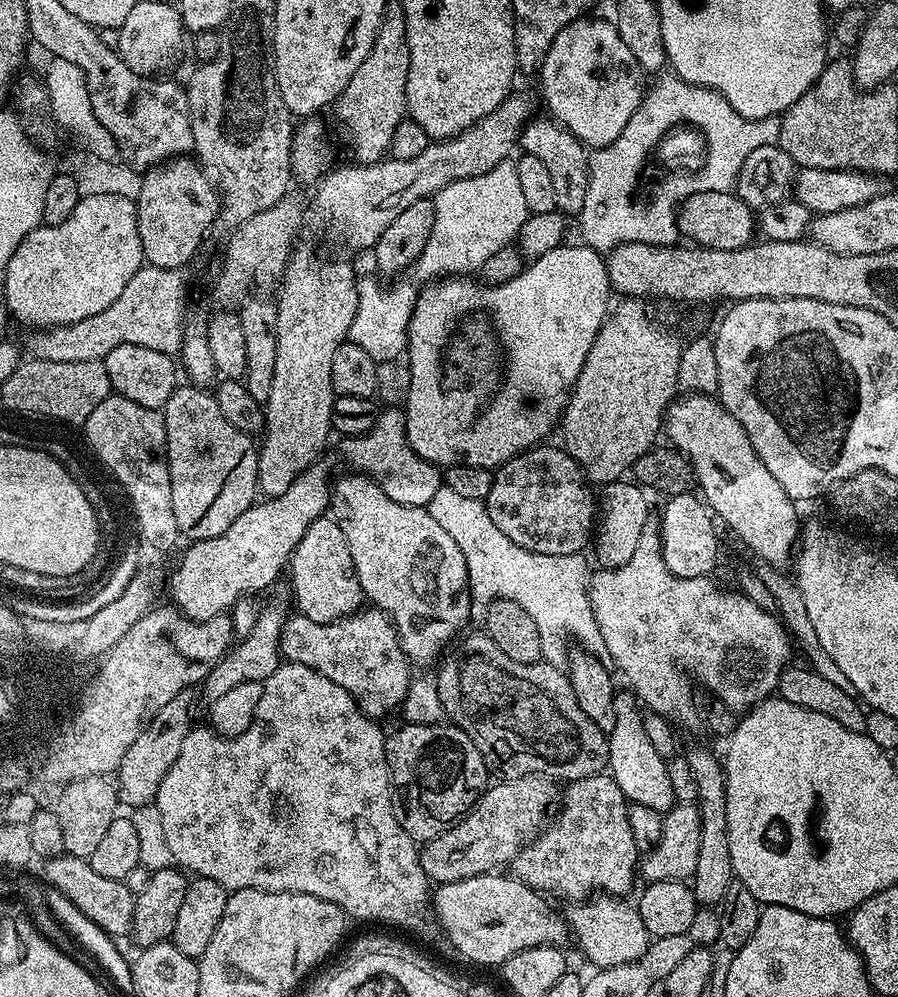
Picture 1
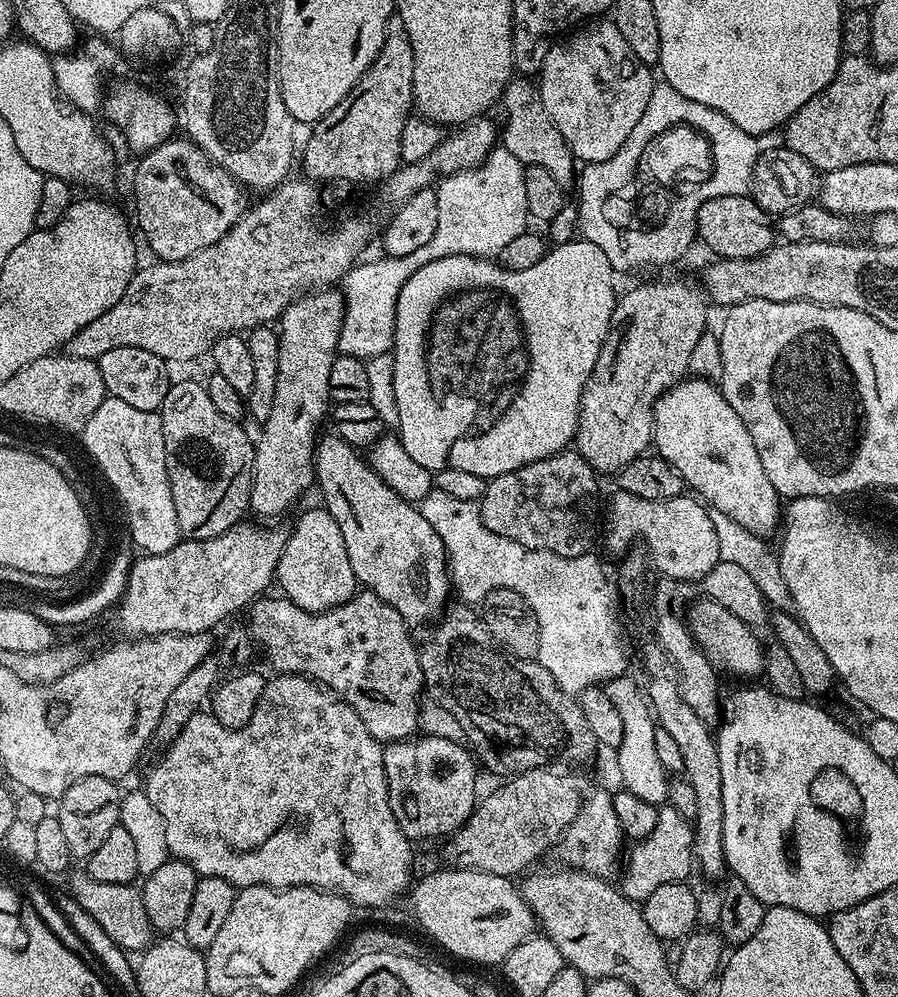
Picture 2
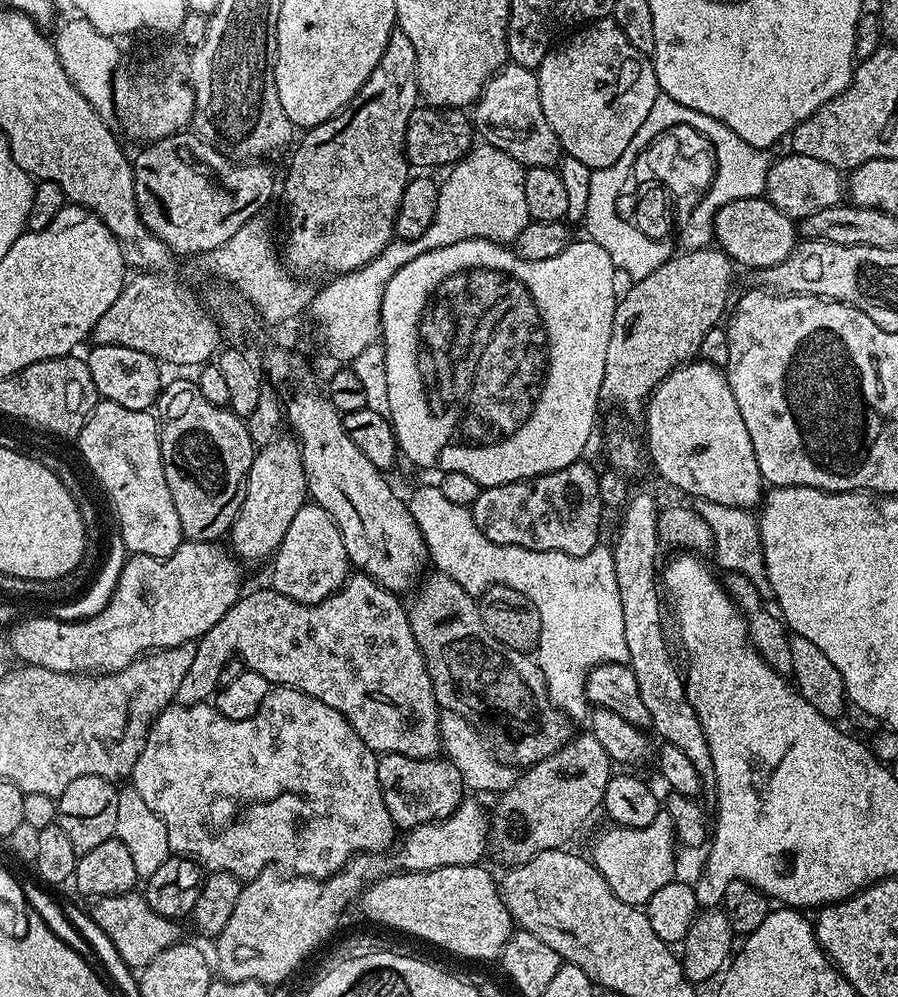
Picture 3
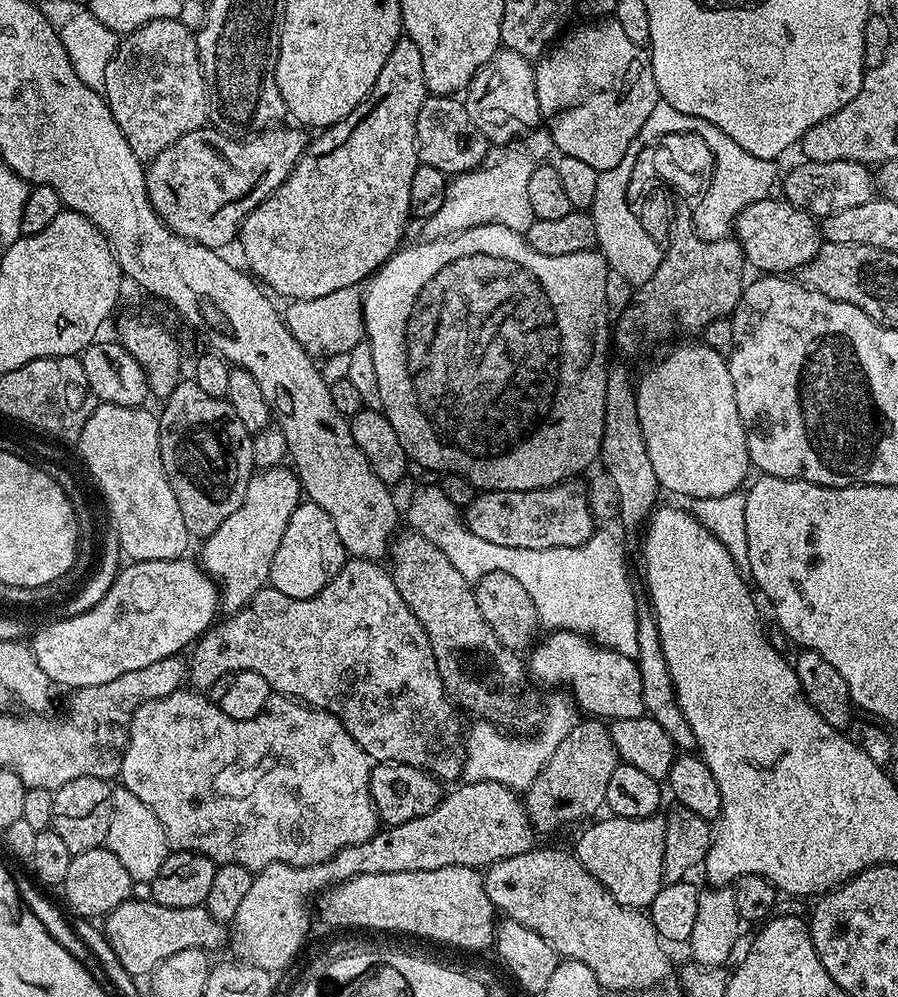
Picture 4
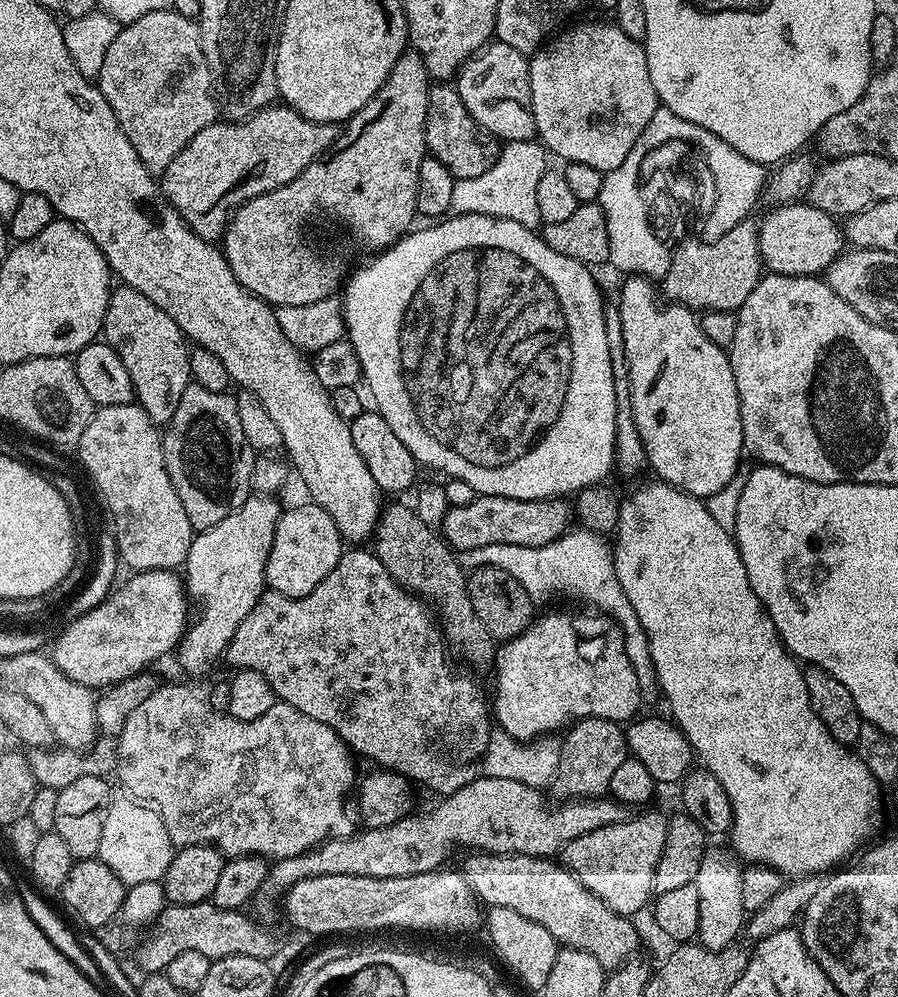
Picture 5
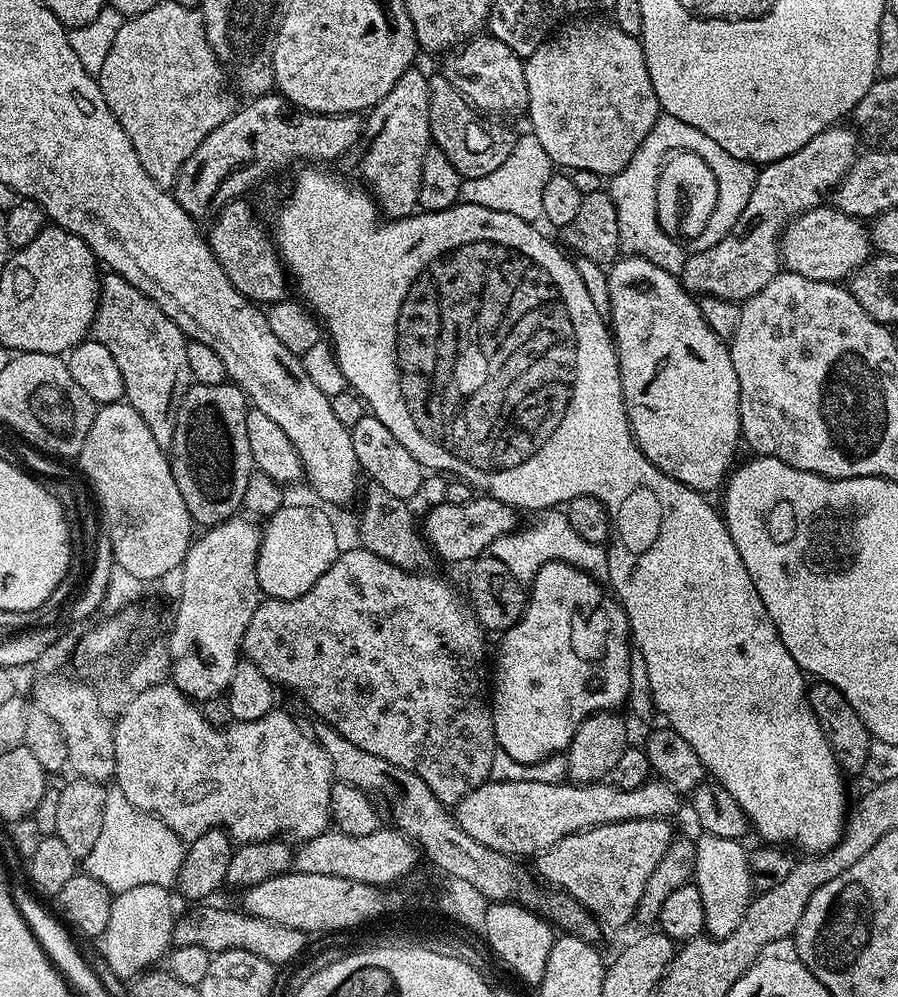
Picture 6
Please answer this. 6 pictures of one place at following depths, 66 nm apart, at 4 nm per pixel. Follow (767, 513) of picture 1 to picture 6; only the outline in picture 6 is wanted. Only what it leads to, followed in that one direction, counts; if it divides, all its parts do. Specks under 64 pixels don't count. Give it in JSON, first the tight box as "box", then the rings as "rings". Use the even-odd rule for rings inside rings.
{"box":[607,255,742,494],"rings":[[[621,255],[607,269],[610,296],[610,331],[614,337],[616,345],[616,357],[618,358],[618,367],[620,368],[620,381],[624,391],[624,409],[628,415],[628,424],[632,427],[632,436],[636,439],[637,446],[642,450],[642,454],[662,474],[682,482],[682,486],[690,486],[696,492],[712,494],[716,487],[719,489],[725,483],[730,469],[733,467],[732,459],[736,456],[736,447],[741,447],[742,437],[740,434],[740,391],[738,390],[738,374],[734,374],[734,362],[729,345],[706,326],[706,318],[702,318],[702,310],[699,303],[694,299],[693,293],[687,292],[684,285],[673,273],[662,270],[662,266],[654,266],[641,256]]]}

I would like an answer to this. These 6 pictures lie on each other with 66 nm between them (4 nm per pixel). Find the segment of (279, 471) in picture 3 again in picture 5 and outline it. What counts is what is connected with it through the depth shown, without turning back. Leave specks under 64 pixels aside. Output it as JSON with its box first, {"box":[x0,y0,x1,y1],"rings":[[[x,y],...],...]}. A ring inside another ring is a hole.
{"box":[180,495,282,676],"rings":[[[249,495],[248,501],[238,510],[226,514],[218,526],[210,526],[197,531],[192,538],[192,545],[186,554],[182,565],[184,587],[191,599],[200,603],[200,609],[195,609],[190,623],[184,629],[184,637],[180,639],[180,668],[192,676],[204,676],[211,670],[214,661],[223,655],[228,643],[234,638],[234,630],[242,626],[242,618],[254,610],[258,598],[266,591],[266,562],[270,558],[270,546],[274,544],[274,530],[278,526],[278,518],[282,511],[276,496]]]}

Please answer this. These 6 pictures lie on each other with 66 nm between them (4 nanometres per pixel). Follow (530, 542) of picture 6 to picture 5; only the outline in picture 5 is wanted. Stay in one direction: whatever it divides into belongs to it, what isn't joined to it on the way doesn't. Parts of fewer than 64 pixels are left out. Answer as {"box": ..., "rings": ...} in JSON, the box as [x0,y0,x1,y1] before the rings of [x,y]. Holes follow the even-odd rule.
{"box":[462,527,651,680],"rings":[[[577,527],[541,548],[505,544],[475,548],[463,553],[462,564],[468,570],[480,568],[483,564],[506,570],[511,576],[518,578],[518,582],[526,590],[526,594],[532,596],[533,601],[540,602],[543,596],[552,596],[555,592],[569,592],[570,595],[585,600],[588,603],[585,605],[599,610],[603,615],[611,616],[621,630],[629,653],[634,654],[635,665],[644,664],[644,680],[648,680],[648,661],[651,660],[648,634],[642,630],[638,614],[634,614],[634,606],[630,606],[630,598],[626,598],[618,582],[618,574],[614,574],[613,545],[604,540],[607,539],[599,532],[589,532],[586,528]]]}

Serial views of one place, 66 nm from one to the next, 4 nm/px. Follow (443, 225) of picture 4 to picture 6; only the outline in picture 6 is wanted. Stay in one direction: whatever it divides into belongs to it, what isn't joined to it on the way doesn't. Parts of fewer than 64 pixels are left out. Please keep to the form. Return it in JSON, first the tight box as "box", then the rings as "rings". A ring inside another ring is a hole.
{"box":[460,134,553,222],"rings":[[[520,134],[510,158],[506,158],[498,170],[483,178],[461,179],[460,200],[465,204],[486,206],[486,210],[502,210],[502,214],[514,214],[514,218],[536,222],[542,217],[542,190],[553,174],[552,159],[546,150],[542,150],[542,142],[531,134]]]}

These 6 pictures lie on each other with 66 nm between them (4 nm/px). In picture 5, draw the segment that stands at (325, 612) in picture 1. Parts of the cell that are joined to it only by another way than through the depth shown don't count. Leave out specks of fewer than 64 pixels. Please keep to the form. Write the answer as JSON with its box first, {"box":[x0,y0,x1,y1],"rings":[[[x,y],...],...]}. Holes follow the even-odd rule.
{"box":[265,502,342,598],"rings":[[[305,502],[297,508],[285,507],[274,530],[274,544],[270,546],[270,558],[266,562],[265,585],[271,591],[302,598],[338,566],[342,555],[342,537],[334,518],[316,504]]]}

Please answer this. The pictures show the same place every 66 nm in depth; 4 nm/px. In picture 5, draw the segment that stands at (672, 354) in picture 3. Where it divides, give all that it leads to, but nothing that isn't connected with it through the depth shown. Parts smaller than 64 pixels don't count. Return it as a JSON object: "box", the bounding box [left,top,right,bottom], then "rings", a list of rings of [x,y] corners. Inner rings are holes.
{"box":[662,219,762,312],"rings":[[[751,219],[735,224],[726,234],[722,234],[717,240],[703,241],[699,238],[681,239],[680,243],[673,247],[670,255],[670,270],[662,278],[664,292],[669,301],[677,304],[685,304],[693,310],[707,310],[710,312],[736,312],[750,298],[750,290],[760,281],[762,275],[762,261],[760,259],[760,247],[756,241],[757,225]]]}

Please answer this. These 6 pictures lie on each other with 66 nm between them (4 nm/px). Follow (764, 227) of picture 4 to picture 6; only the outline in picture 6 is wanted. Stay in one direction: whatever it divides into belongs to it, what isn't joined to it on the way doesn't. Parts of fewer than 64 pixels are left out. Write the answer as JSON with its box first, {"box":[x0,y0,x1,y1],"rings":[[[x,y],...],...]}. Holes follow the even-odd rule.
{"box":[780,206,874,284],"rings":[[[834,206],[811,208],[809,212],[804,212],[795,220],[790,221],[780,233],[780,259],[783,267],[794,274],[802,274],[802,278],[814,278],[814,282],[834,284],[847,281],[874,252],[869,229],[865,225],[863,228],[860,224],[863,223],[857,217],[847,216]]]}

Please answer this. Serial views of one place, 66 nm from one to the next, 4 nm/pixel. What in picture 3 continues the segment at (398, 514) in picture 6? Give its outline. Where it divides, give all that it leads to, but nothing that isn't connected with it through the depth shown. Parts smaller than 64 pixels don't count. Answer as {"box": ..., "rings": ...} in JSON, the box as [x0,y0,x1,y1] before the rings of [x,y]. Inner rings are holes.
{"box":[407,571,574,766],"rings":[[[429,571],[421,579],[418,591],[420,593],[412,601],[407,601],[408,621],[424,655],[434,698],[441,709],[462,714],[466,722],[480,729],[506,764],[531,766],[561,752],[574,736],[574,724],[567,712],[561,712],[552,703],[548,681],[540,673],[539,663],[531,655],[503,648],[490,634],[490,630],[486,630],[480,617],[477,597],[466,594],[466,590],[462,590],[462,586],[458,586],[458,582],[451,580],[444,572]]]}

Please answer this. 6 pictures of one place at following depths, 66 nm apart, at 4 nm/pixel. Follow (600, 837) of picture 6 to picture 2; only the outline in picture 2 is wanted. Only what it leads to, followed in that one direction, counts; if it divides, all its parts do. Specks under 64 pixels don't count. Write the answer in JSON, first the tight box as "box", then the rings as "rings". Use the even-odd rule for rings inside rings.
{"box":[618,806,694,902],"rings":[[[667,806],[661,807],[658,826],[654,826],[654,831],[646,838],[635,841],[631,845],[632,849],[627,849],[626,859],[622,864],[622,875],[619,877],[621,880],[618,880],[618,887],[625,898],[633,902],[642,902],[650,898],[650,894],[654,894],[658,886],[687,881],[692,868],[694,872],[692,832],[693,821],[678,814],[678,810]]]}

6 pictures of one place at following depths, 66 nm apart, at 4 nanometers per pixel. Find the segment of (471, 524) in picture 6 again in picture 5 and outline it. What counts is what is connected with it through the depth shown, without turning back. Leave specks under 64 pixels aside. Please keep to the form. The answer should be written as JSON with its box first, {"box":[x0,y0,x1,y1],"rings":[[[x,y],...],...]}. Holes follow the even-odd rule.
{"box":[442,495,574,554],"rings":[[[477,495],[470,506],[449,508],[442,521],[442,535],[449,548],[463,554],[491,544],[506,546],[546,546],[563,536],[574,524],[574,508],[564,498],[519,500],[501,496]]]}

